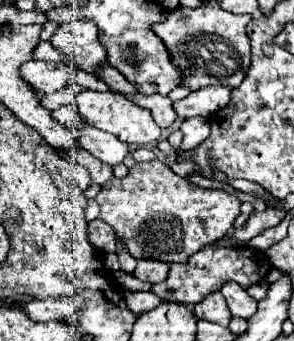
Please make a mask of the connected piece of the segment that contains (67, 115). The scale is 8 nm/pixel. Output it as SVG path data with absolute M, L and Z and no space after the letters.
M67 104L67 106L61 106L57 110L51 110L51 116L61 122L65 128L79 128L79 126L85 126L85 122L79 118L79 112L77 112L77 104Z

